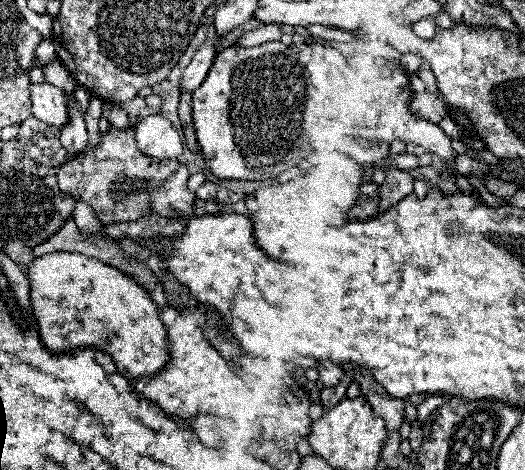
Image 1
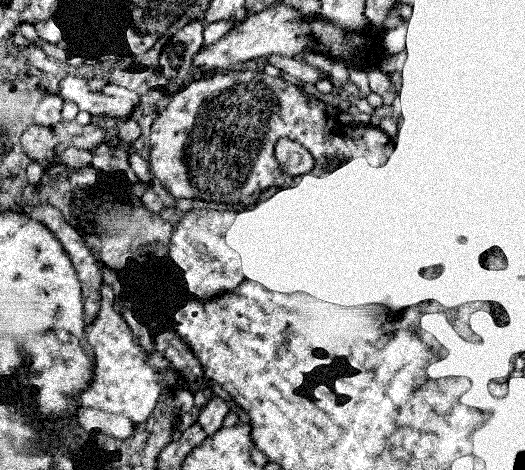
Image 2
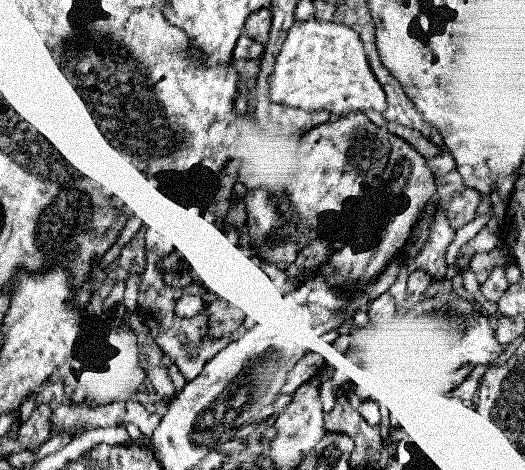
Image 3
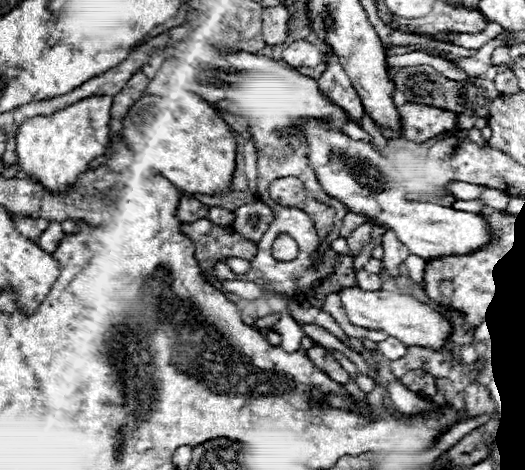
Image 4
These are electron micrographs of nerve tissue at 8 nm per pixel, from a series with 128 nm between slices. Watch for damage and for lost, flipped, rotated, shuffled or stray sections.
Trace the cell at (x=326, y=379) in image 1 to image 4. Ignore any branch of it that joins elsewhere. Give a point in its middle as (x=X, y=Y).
(x=31, y=229)

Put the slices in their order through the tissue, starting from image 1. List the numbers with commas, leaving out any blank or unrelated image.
1, 2, 4, 3

